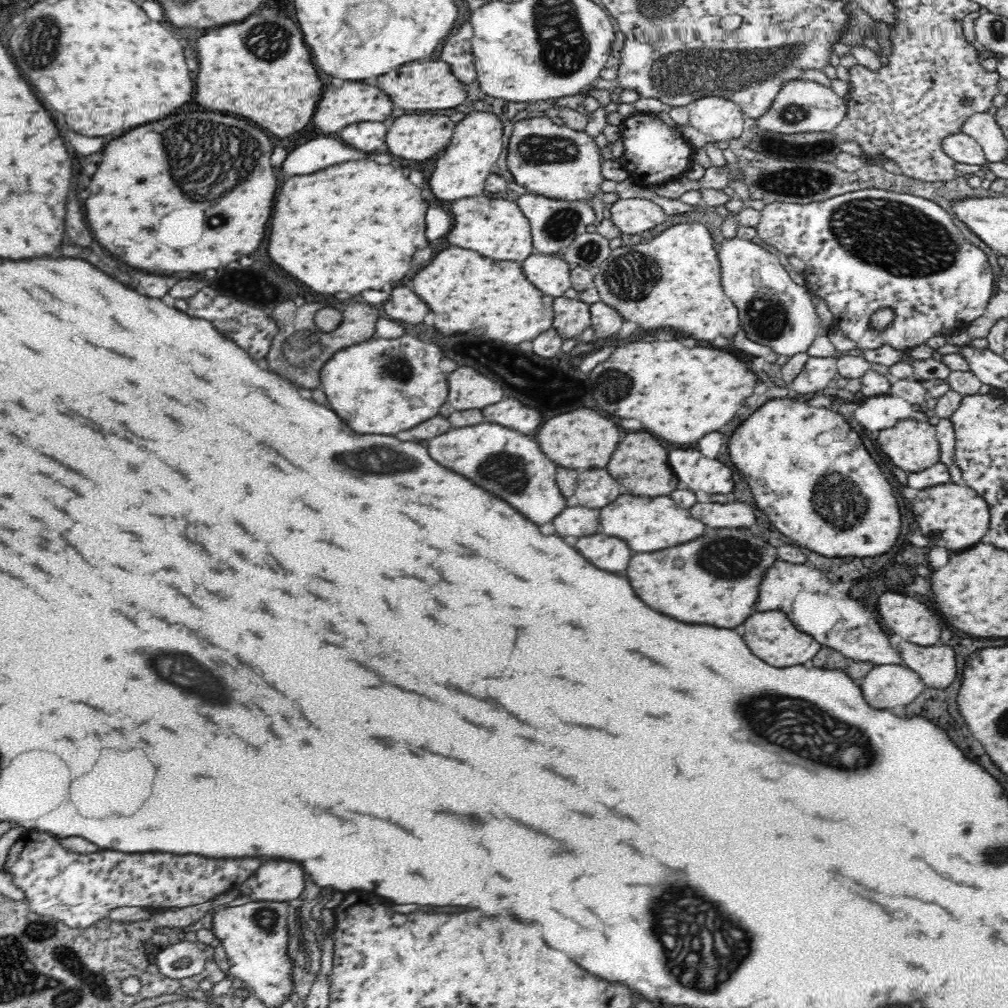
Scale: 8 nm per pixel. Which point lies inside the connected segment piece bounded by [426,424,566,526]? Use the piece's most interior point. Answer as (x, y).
(509, 464)

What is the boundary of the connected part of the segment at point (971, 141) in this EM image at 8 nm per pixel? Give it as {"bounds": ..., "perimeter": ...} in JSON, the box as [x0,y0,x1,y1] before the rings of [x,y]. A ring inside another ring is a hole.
{"bounds":[942,132,988,165],"perimeter":[[[962,132],[943,138],[942,147],[944,153],[956,163],[984,165],[988,162],[977,140]]]}

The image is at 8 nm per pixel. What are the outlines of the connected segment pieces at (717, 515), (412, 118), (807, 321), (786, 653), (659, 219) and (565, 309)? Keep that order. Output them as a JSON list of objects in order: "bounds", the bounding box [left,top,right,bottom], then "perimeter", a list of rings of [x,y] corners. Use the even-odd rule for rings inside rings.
[{"bounds":[690,502,756,528],"perimeter":[[[698,502],[690,510],[694,518],[700,518],[710,528],[750,528],[756,524],[754,508],[742,502]]]},{"bounds":[386,114,455,160],"perimeter":[[[406,114],[394,119],[386,134],[386,144],[400,158],[426,160],[437,157],[448,146],[455,126],[448,116]]]},{"bounds":[717,237,822,358],"perimeter":[[[739,237],[724,239],[717,247],[724,292],[736,304],[740,312],[740,328],[748,338],[772,347],[779,356],[790,358],[806,352],[822,333],[809,288],[794,282],[781,262],[781,256],[770,253],[751,240]]]},{"bounds":[744,612,820,666],"perimeter":[[[756,612],[744,622],[744,628],[746,628],[744,640],[752,650],[752,654],[772,666],[804,664],[806,660],[814,658],[816,652],[820,650],[820,644],[814,642],[814,638],[798,632],[782,612]]]},{"bounds":[610,198,667,234],"perimeter":[[[619,198],[610,212],[611,221],[626,234],[640,234],[667,220],[664,209],[644,198]]]},{"bounds":[553,296,591,339],"perimeter":[[[565,296],[553,299],[553,327],[563,338],[578,339],[578,336],[590,328],[591,314],[589,304]]]}]

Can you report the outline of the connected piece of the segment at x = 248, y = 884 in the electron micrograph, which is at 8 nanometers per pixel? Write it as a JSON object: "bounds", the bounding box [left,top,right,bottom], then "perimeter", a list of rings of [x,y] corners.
{"bounds":[237,860,304,902],"perimeter":[[[267,860],[237,889],[251,902],[289,902],[304,890],[304,870],[290,860]]]}

